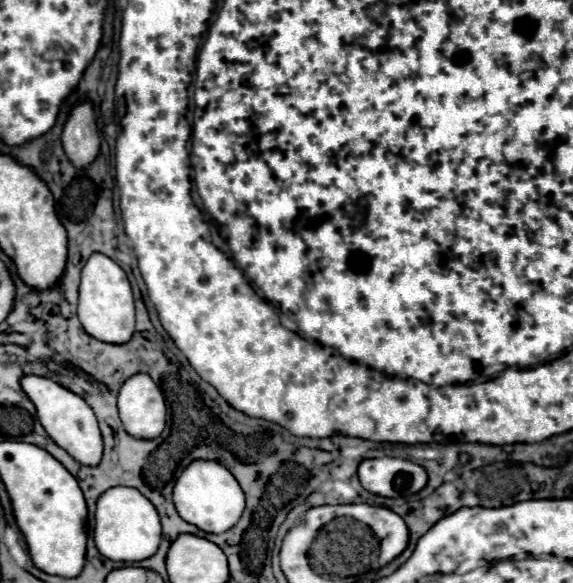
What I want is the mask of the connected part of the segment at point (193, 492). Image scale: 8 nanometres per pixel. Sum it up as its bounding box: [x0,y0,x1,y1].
[174,459,244,533]

